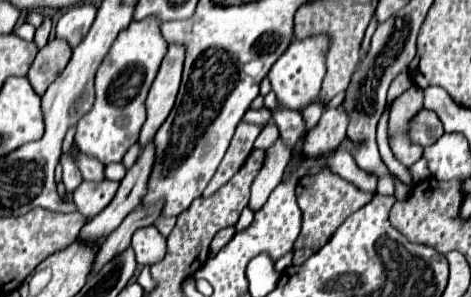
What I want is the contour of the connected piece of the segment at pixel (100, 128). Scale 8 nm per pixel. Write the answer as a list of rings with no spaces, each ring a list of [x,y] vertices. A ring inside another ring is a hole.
[[[141,20],[141,22],[131,22],[127,30],[123,30],[117,40],[113,42],[111,50],[107,52],[105,60],[101,62],[97,76],[95,76],[95,104],[93,108],[77,122],[77,134],[75,142],[83,154],[95,156],[101,164],[111,164],[111,162],[121,162],[129,146],[133,146],[139,138],[139,130],[145,122],[145,96],[156,77],[160,64],[167,52],[167,42],[159,36],[159,24],[157,20]],[[131,66],[131,72],[125,72],[125,69]]]

